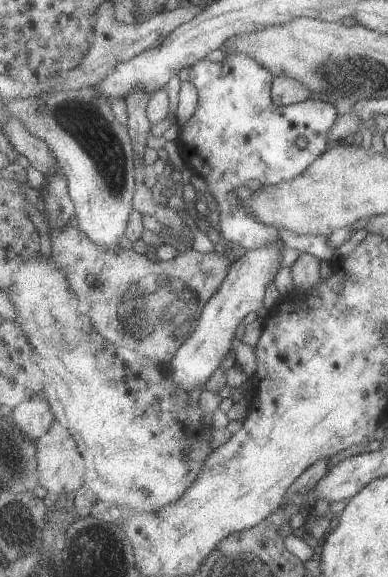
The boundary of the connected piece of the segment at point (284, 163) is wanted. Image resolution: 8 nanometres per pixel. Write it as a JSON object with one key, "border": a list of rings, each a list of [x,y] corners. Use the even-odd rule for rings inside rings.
{"border":[[[245,53],[227,54],[219,62],[201,60],[190,69],[190,81],[198,89],[198,106],[193,117],[180,129],[183,143],[190,149],[187,165],[198,167],[203,173],[209,193],[213,195],[220,211],[220,234],[225,242],[239,244],[247,250],[283,243],[277,227],[257,221],[257,217],[245,208],[243,201],[235,195],[235,189],[245,186],[250,180],[273,185],[293,181],[303,175],[317,161],[327,145],[327,131],[335,121],[335,109],[321,99],[309,99],[288,106],[275,105],[271,99],[271,83],[275,75],[259,61]],[[297,139],[306,139],[307,146],[297,147]]]}

